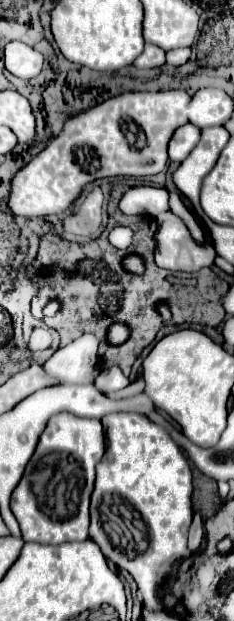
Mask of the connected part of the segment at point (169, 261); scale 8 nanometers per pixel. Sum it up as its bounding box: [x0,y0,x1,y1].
[156,211,216,273]

